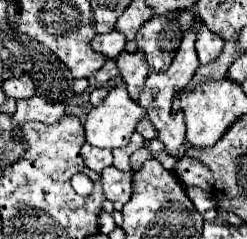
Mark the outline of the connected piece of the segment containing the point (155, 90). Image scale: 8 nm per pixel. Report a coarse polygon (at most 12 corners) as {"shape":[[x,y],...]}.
{"shape":[[196,27],[166,71],[150,73],[138,103],[168,153],[186,141],[182,111],[172,111],[176,89],[198,69]]}

